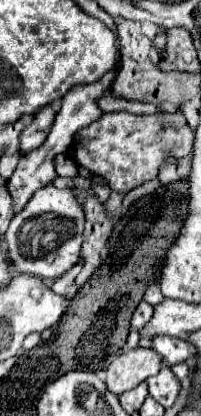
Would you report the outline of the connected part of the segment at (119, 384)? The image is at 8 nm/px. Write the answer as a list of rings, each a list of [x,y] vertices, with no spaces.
[[[143,347],[115,357],[113,363],[107,367],[107,389],[115,395],[121,395],[137,387],[137,383],[159,373],[161,361],[163,359],[157,351]]]

